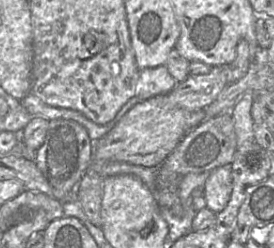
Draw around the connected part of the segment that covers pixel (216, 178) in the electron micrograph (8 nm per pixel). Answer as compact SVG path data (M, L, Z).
M231 164L212 170L205 184L207 207L216 214L222 212L228 205L232 189Z

